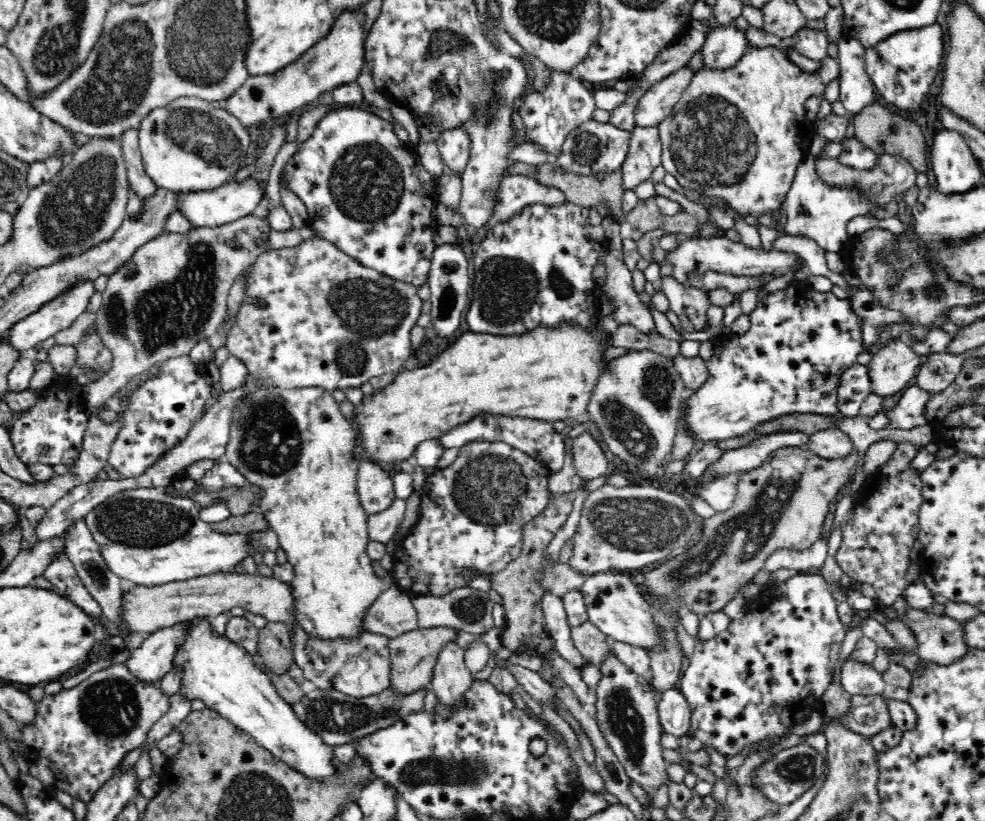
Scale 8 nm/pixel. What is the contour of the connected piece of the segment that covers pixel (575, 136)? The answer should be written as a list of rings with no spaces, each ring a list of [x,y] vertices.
[[[592,120],[590,123],[582,124],[577,127],[566,139],[563,144],[562,154],[557,158],[557,165],[580,174],[592,174],[592,170],[603,170],[608,168],[614,171],[626,160],[631,136],[633,132],[616,128],[612,124],[602,124]]]

